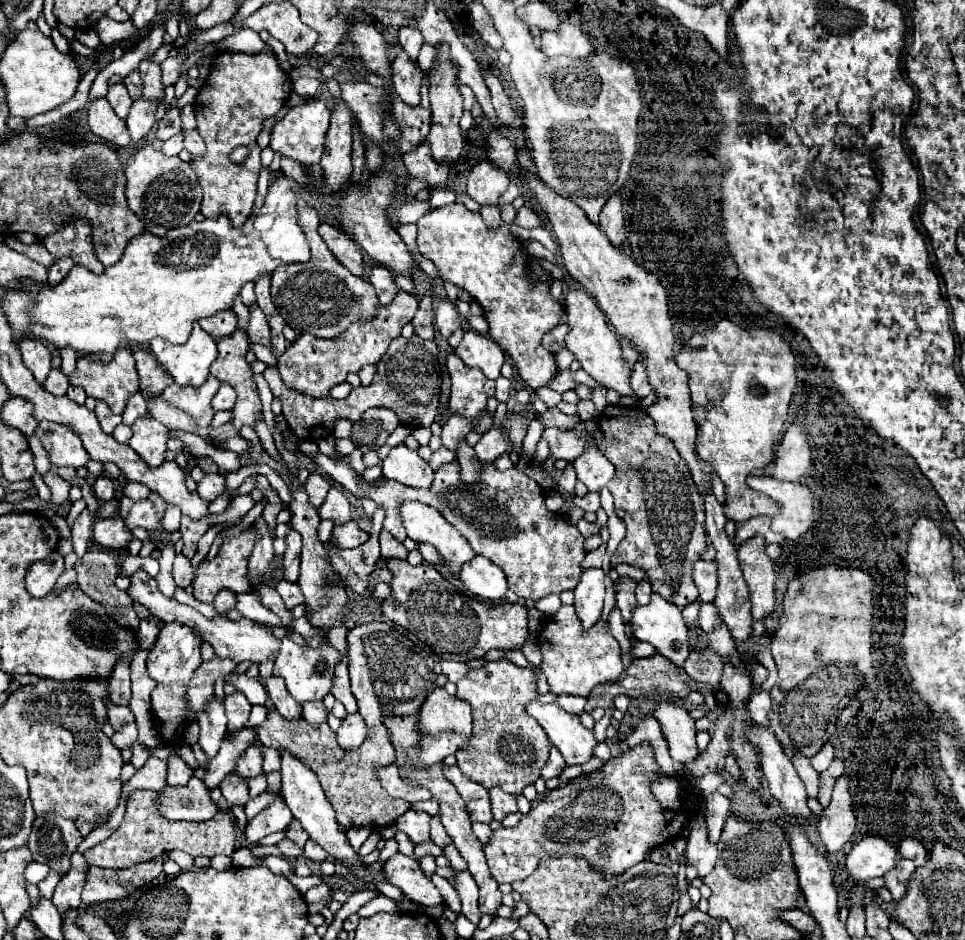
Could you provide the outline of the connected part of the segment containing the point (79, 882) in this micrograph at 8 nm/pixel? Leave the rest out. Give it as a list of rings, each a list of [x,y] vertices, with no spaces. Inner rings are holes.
[[[74,853],[72,855],[72,869],[66,877],[60,879],[60,883],[54,891],[54,897],[52,897],[52,903],[60,911],[62,917],[66,913],[70,913],[72,909],[80,907],[80,893],[82,893],[82,887],[84,887],[86,869],[88,869],[88,863],[86,863],[84,855]]]

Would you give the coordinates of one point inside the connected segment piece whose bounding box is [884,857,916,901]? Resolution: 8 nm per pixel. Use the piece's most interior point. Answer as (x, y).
(895, 881)

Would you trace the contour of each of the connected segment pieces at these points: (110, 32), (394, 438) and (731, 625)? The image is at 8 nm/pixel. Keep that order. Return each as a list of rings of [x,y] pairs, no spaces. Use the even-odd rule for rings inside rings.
[[[110,17],[98,19],[96,31],[104,45],[112,45],[116,41],[130,41],[138,35],[138,29],[134,27],[134,23],[130,19],[124,23],[118,23],[118,21],[112,21]]]
[[[398,425],[398,427],[390,433],[388,441],[386,441],[386,443],[378,449],[378,457],[380,457],[380,461],[384,460],[384,457],[388,455],[388,451],[390,451],[394,445],[404,443],[404,439],[406,439],[408,435],[410,435],[410,429],[408,429],[408,427],[404,427],[404,425]]]
[[[706,495],[704,497],[704,505],[706,505],[706,533],[710,535],[712,539],[712,545],[716,549],[716,565],[718,565],[718,571],[720,571],[720,587],[716,591],[716,599],[714,599],[714,605],[718,607],[726,627],[730,629],[730,635],[736,643],[742,643],[750,637],[750,631],[752,631],[752,617],[750,617],[750,597],[748,597],[748,587],[746,587],[746,581],[742,579],[742,571],[738,567],[738,559],[736,559],[736,547],[732,545],[732,541],[728,539],[726,535],[726,515],[724,515],[724,509],[722,505],[716,501],[714,495]]]

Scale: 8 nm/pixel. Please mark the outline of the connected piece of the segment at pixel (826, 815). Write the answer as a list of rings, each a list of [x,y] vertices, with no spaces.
[[[840,777],[832,791],[832,801],[818,821],[818,833],[828,853],[836,853],[852,837],[856,817],[852,811],[852,797],[848,793],[848,779]]]

